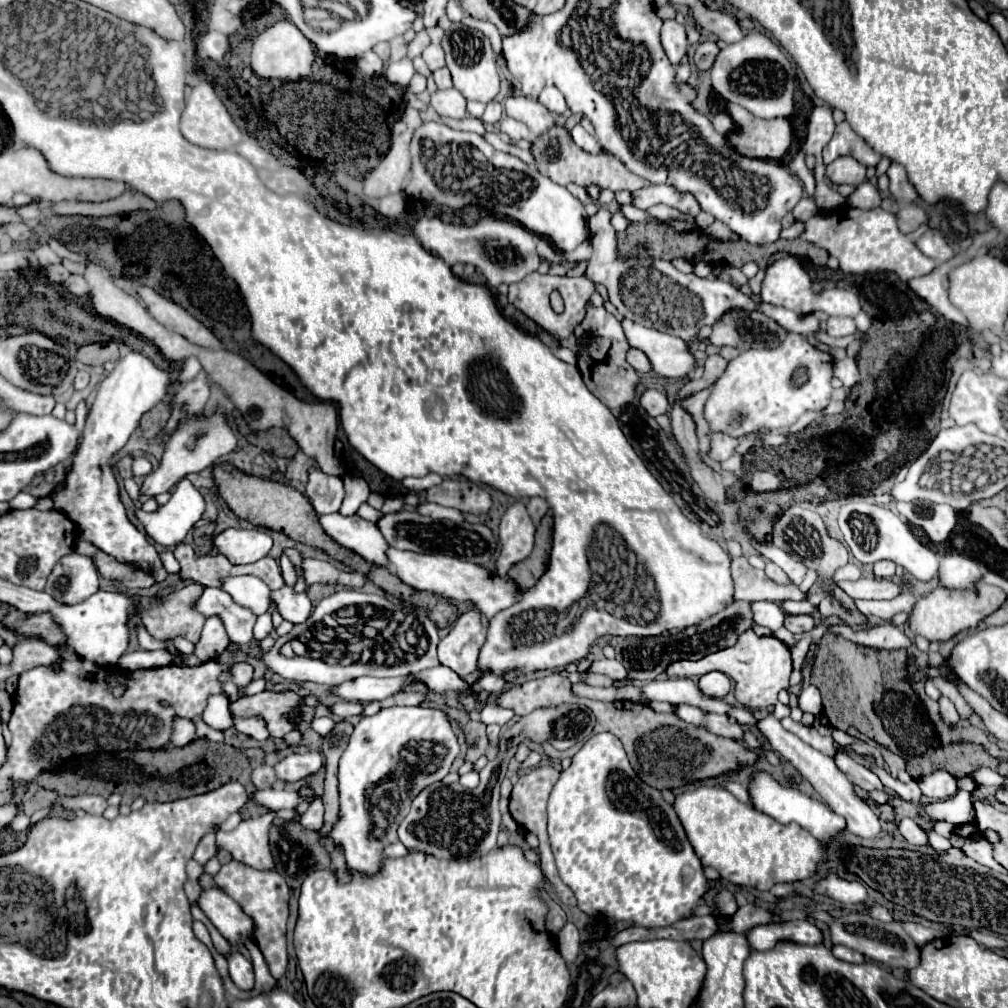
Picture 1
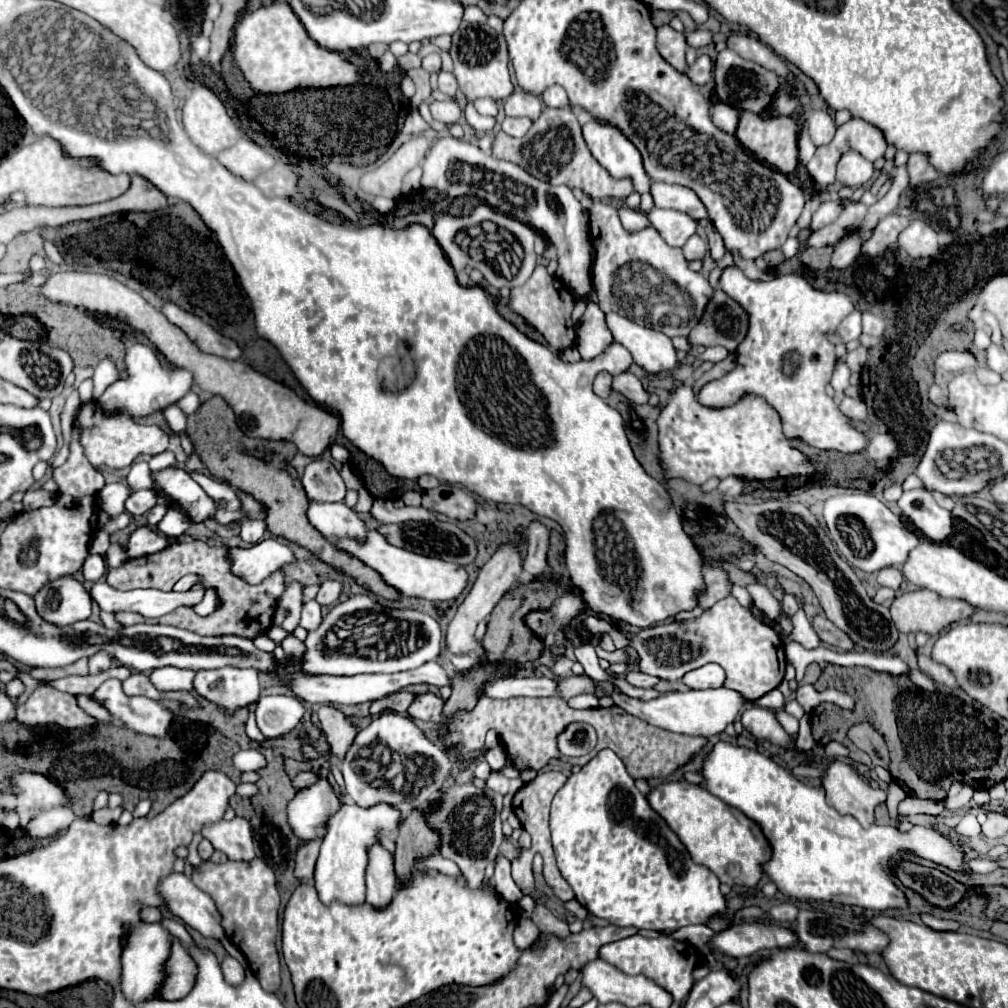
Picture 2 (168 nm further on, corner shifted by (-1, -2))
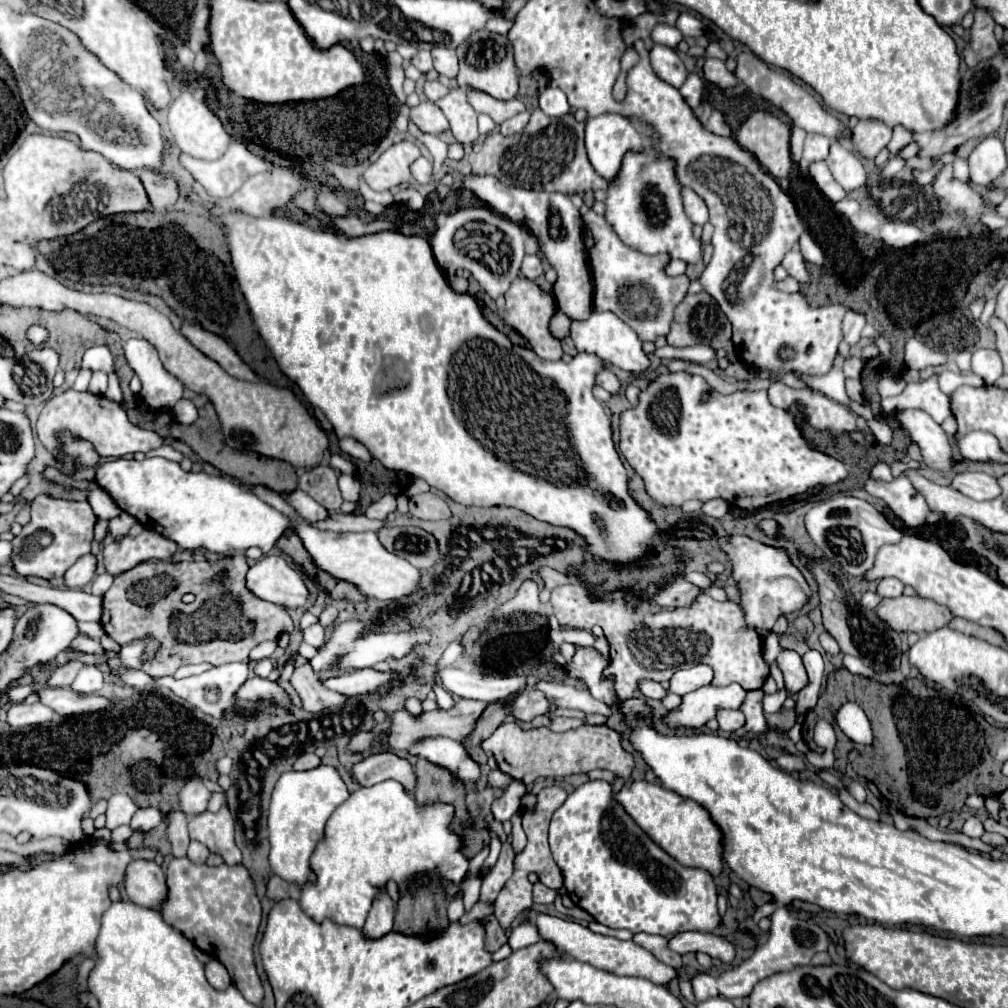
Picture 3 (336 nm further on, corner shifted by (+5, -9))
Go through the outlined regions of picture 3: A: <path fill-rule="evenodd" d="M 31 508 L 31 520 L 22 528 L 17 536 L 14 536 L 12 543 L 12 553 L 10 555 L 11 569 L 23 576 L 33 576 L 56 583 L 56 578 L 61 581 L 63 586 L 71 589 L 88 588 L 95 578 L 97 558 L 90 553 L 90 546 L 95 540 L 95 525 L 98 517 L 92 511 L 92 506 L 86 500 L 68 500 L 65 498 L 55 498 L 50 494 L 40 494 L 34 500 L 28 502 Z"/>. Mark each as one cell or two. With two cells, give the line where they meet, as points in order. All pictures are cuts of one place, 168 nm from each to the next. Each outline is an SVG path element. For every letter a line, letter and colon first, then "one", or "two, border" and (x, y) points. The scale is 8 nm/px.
A: two, border (89, 553), (82, 555), (63, 574), (61, 580)

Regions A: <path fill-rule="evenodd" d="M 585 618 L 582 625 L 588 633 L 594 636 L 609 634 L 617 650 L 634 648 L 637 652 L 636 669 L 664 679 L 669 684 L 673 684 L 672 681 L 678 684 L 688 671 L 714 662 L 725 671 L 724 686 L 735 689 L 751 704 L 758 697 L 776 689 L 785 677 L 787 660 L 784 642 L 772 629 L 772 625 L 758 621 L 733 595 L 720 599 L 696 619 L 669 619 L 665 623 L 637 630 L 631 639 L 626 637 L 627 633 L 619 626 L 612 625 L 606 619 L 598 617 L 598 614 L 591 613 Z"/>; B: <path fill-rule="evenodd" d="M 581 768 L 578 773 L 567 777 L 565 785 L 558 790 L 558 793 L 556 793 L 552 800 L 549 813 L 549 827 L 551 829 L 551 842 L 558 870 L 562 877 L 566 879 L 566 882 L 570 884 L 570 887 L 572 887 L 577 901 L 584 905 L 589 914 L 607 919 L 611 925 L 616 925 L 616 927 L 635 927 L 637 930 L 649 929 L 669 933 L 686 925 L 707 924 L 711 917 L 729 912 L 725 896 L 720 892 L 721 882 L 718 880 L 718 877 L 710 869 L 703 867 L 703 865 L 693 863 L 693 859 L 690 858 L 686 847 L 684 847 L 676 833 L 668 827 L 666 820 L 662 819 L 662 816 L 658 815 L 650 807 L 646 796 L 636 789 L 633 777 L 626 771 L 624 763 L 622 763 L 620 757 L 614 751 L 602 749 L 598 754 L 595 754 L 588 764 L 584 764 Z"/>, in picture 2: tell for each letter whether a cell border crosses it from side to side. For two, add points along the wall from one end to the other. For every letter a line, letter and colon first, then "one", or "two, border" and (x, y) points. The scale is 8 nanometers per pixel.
A: one
B: one

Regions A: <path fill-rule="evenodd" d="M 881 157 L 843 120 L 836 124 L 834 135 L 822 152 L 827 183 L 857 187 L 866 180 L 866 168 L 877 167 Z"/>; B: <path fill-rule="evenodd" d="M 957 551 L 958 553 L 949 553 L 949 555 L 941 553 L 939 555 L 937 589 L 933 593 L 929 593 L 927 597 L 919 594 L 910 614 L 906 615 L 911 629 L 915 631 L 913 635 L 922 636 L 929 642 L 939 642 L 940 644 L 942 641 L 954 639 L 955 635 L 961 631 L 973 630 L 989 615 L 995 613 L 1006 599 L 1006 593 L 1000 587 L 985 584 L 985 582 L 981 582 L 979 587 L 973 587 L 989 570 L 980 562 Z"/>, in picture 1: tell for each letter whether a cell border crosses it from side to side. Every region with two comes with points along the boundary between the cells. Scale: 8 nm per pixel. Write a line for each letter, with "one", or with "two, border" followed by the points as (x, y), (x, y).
A: two, border (826, 164), (839, 156), (850, 155), (865, 168)
B: two, border (938, 584), (949, 589), (967, 589), (972, 587)

